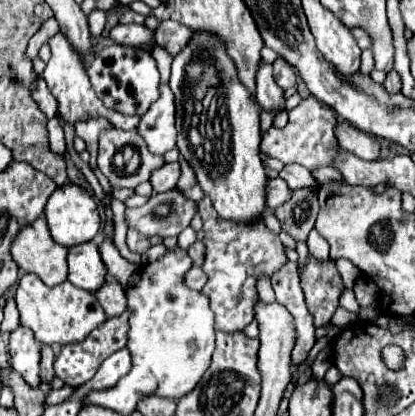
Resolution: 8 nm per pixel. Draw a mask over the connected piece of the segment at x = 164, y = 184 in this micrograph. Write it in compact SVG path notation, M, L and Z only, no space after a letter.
M172 162L172 164L164 164L162 168L154 170L150 182L154 186L154 192L168 192L174 190L178 178L180 178L182 170L180 170L180 162Z

